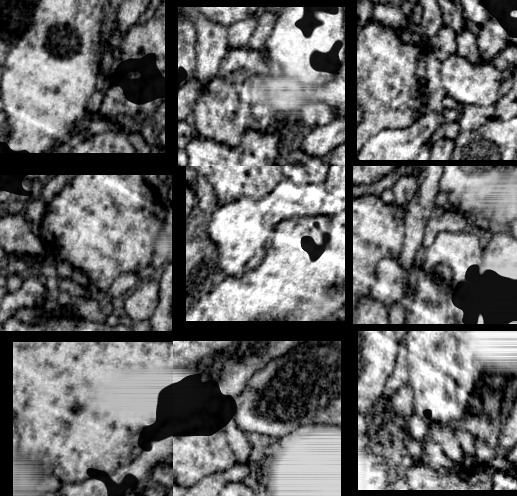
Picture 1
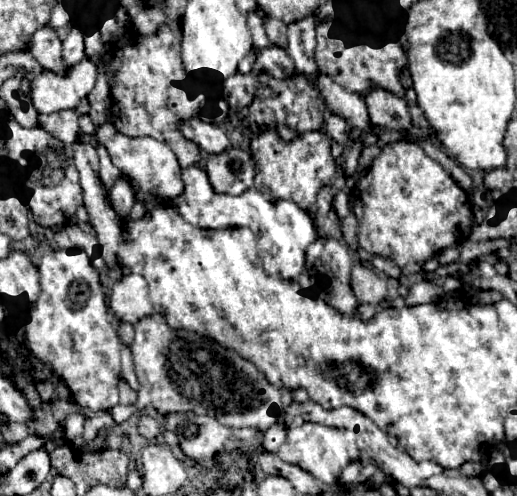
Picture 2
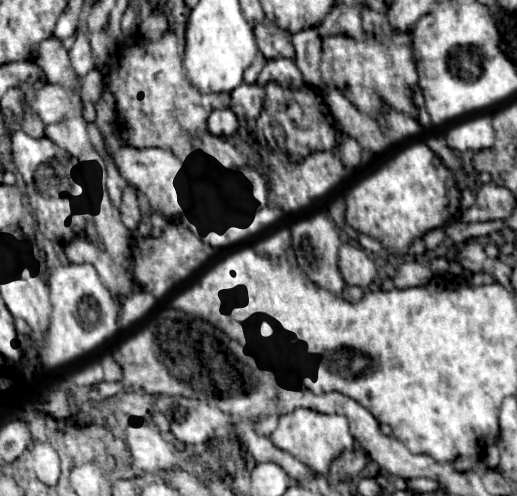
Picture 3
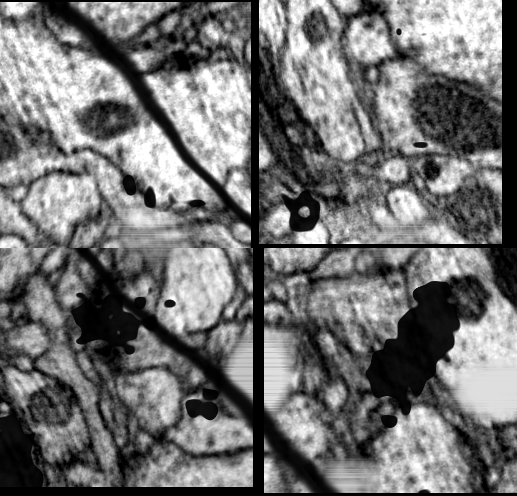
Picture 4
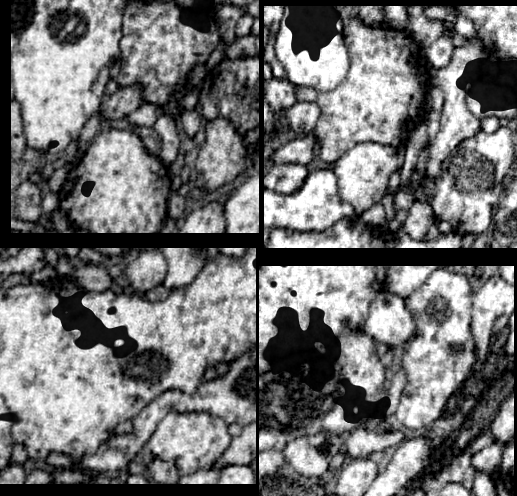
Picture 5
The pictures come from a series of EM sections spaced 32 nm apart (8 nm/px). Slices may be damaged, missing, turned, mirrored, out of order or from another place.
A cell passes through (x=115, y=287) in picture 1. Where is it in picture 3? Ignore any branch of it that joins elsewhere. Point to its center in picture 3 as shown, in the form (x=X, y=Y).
(x=371, y=245)

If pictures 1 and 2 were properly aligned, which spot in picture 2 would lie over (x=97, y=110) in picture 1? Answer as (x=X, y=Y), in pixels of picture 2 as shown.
(x=412, y=121)

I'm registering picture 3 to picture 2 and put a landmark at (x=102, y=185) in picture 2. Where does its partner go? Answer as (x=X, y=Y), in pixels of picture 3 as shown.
(x=110, y=198)

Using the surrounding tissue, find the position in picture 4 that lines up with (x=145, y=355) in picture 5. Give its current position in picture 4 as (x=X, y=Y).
(x=114, y=109)

